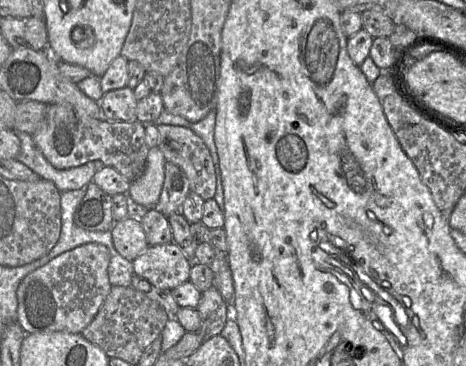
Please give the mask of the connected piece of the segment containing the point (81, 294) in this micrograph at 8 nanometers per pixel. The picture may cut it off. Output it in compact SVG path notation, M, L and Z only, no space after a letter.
M87 243L30 272L17 289L17 323L26 333L81 333L94 319L111 290L109 262L110 253L105 246Z

